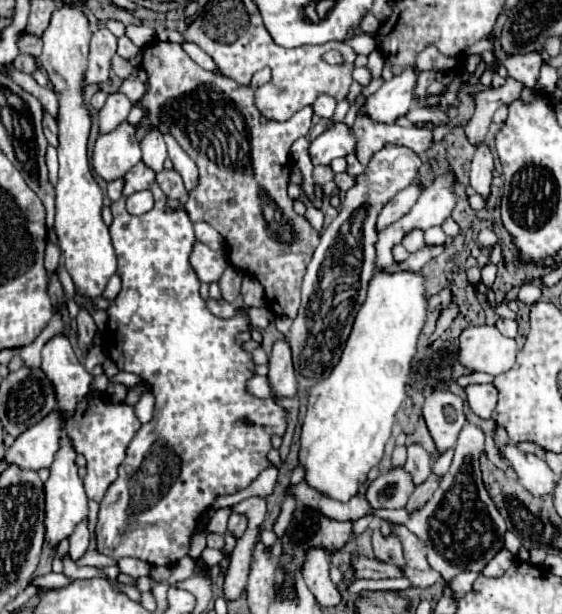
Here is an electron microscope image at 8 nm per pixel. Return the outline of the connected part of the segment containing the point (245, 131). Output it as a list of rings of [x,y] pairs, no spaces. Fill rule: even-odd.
[[[157,41],[157,43],[153,43],[153,45],[147,45],[147,47],[143,49],[143,69],[145,69],[147,75],[149,75],[149,93],[143,97],[141,107],[149,111],[149,119],[141,119],[141,123],[137,125],[137,139],[139,139],[139,127],[143,127],[145,133],[149,131],[149,125],[155,125],[159,131],[169,131],[169,133],[175,137],[175,141],[183,147],[183,151],[197,163],[199,175],[201,175],[201,181],[199,181],[199,185],[195,187],[195,191],[189,193],[189,199],[187,199],[187,201],[169,201],[169,207],[171,207],[171,209],[181,209],[181,211],[185,211],[191,221],[207,221],[209,225],[213,225],[213,227],[225,237],[225,241],[227,241],[227,247],[229,247],[227,255],[229,255],[231,265],[235,265],[237,269],[247,271],[247,275],[259,279],[259,283],[261,283],[263,289],[265,289],[265,299],[267,299],[267,303],[269,303],[269,307],[273,309],[275,315],[285,315],[285,317],[289,317],[289,319],[295,319],[297,309],[299,309],[299,299],[301,299],[301,281],[303,281],[307,263],[311,261],[313,251],[315,251],[315,247],[319,245],[319,239],[321,239],[321,233],[315,231],[305,217],[299,217],[299,215],[293,211],[293,201],[287,197],[290,173],[289,149],[291,149],[291,145],[295,143],[295,139],[307,135],[307,131],[309,131],[309,127],[311,127],[311,117],[313,117],[313,115],[311,115],[311,113],[313,113],[311,107],[305,107],[305,109],[297,111],[297,113],[295,113],[291,119],[287,119],[287,121],[265,121],[265,119],[259,115],[257,107],[255,107],[255,91],[253,91],[253,87],[243,87],[243,85],[235,83],[233,79],[229,79],[229,77],[225,77],[225,75],[221,75],[221,73],[211,73],[211,71],[201,69],[201,67],[183,51],[183,47],[181,47],[179,43],[161,43],[161,41]]]

